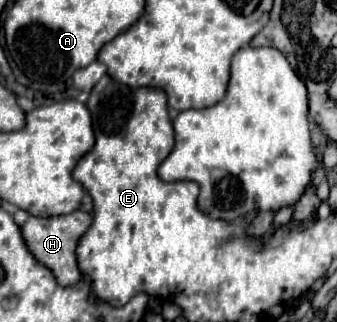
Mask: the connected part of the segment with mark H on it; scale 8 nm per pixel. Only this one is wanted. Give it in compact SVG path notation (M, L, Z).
M72 211L68 215L58 215L58 217L28 217L26 223L22 225L22 235L24 235L24 241L28 245L28 251L32 253L32 257L48 267L56 279L58 285L66 287L66 285L74 285L82 279L82 273L78 271L78 265L76 265L76 245L78 245L78 239L86 233L86 229L92 225L92 215L90 213L84 213L84 211Z

